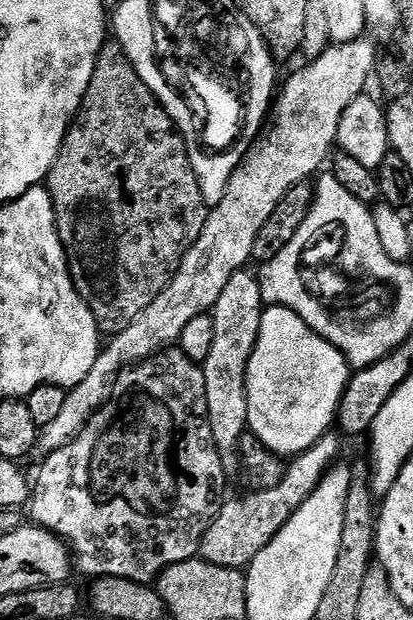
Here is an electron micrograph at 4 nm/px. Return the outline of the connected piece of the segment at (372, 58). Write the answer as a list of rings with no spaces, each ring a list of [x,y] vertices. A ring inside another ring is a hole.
[[[361,36],[357,41],[345,44],[332,44],[323,55],[312,58],[308,62],[306,69],[301,69],[298,73],[293,73],[285,81],[285,86],[280,86],[275,97],[275,108],[272,110],[273,130],[254,144],[245,155],[245,160],[237,167],[230,176],[223,191],[223,197],[217,206],[210,208],[209,218],[195,243],[187,251],[179,271],[173,276],[173,282],[155,299],[155,303],[149,304],[140,313],[139,319],[135,319],[125,328],[122,333],[116,334],[113,341],[104,346],[98,352],[95,359],[95,367],[82,379],[79,384],[68,390],[63,408],[53,423],[49,423],[40,430],[38,436],[38,448],[45,453],[57,450],[66,442],[73,440],[81,433],[82,427],[90,420],[96,410],[109,400],[112,393],[114,381],[117,374],[122,369],[136,365],[139,361],[146,361],[155,353],[160,353],[162,349],[176,346],[180,342],[183,331],[187,328],[187,323],[197,316],[208,314],[216,307],[216,301],[231,277],[237,272],[244,270],[247,263],[250,264],[255,247],[255,239],[259,236],[259,231],[263,231],[263,226],[267,224],[267,219],[271,219],[271,214],[275,212],[275,207],[279,207],[279,199],[291,191],[291,187],[304,185],[314,175],[322,172],[321,164],[330,160],[331,154],[337,145],[337,132],[339,131],[339,119],[343,119],[343,111],[351,107],[351,103],[366,92],[365,84],[369,77],[374,76],[375,66],[378,64],[377,49],[368,41],[368,36]]]

